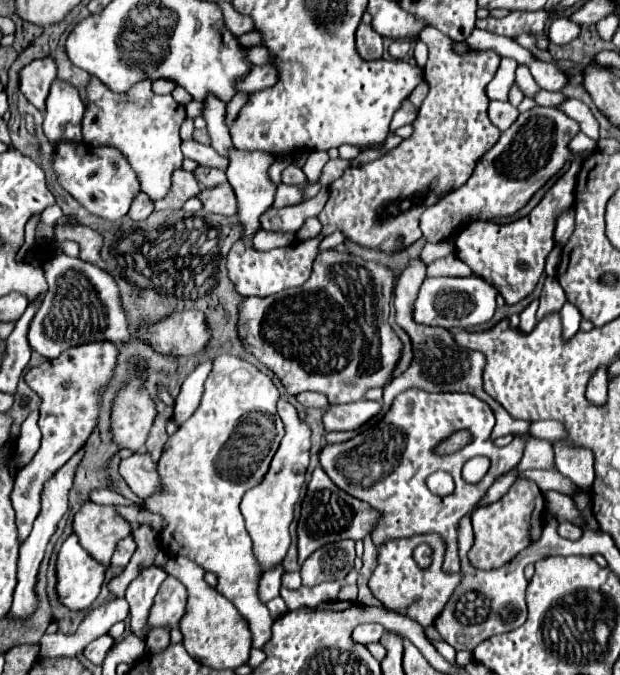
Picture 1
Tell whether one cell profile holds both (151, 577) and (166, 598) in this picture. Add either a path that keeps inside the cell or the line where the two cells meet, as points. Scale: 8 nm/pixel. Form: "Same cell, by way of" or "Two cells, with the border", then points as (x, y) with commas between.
Two cells, with the border (152, 628), (150, 628), (148, 622), (150, 610), (153, 608), (154, 598), (158, 593), (161, 583), (167, 578), (167, 574)

